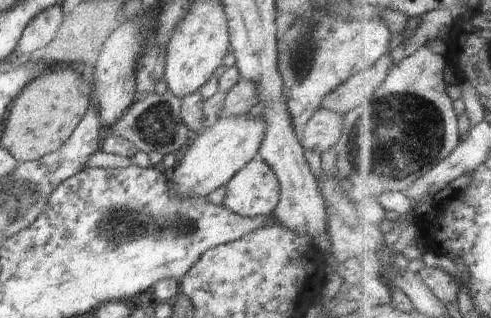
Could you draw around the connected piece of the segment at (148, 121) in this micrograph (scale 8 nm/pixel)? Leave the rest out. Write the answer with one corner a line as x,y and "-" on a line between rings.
170,91
164,94
148,94
144,100
132,103
130,108
112,124
106,128
104,136
115,134
130,140
137,150
160,152
160,154
173,154
179,156
194,137
181,117
181,101

